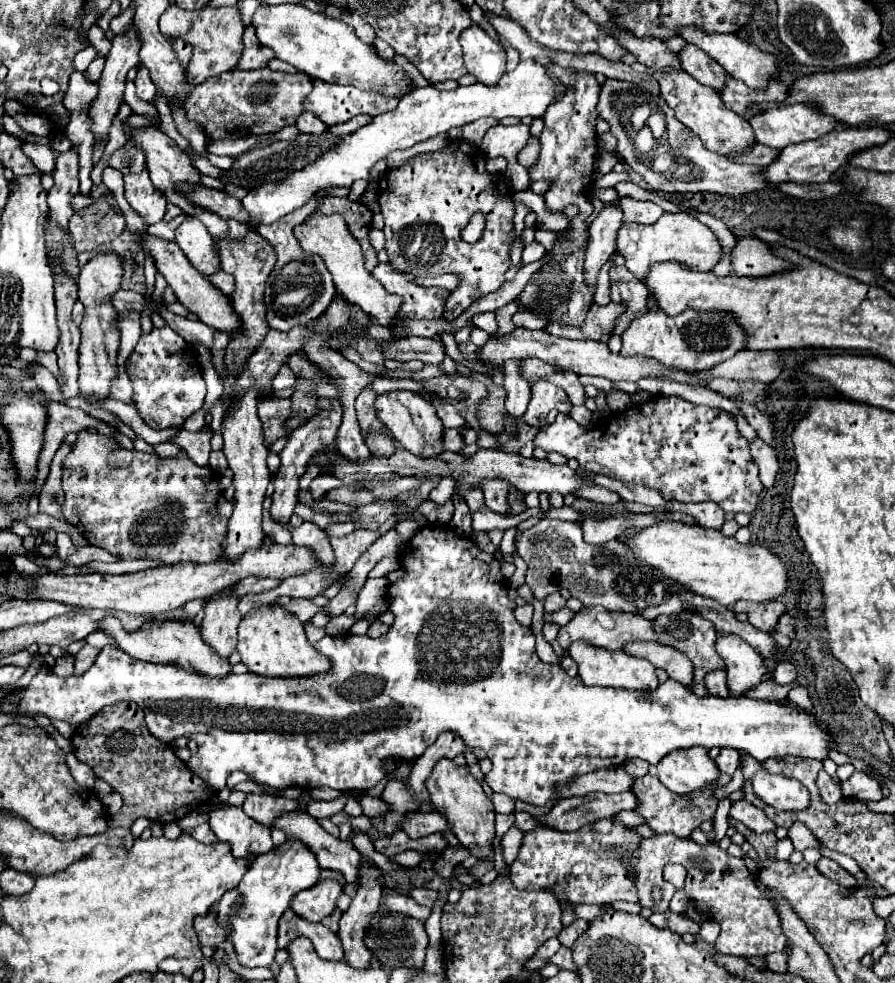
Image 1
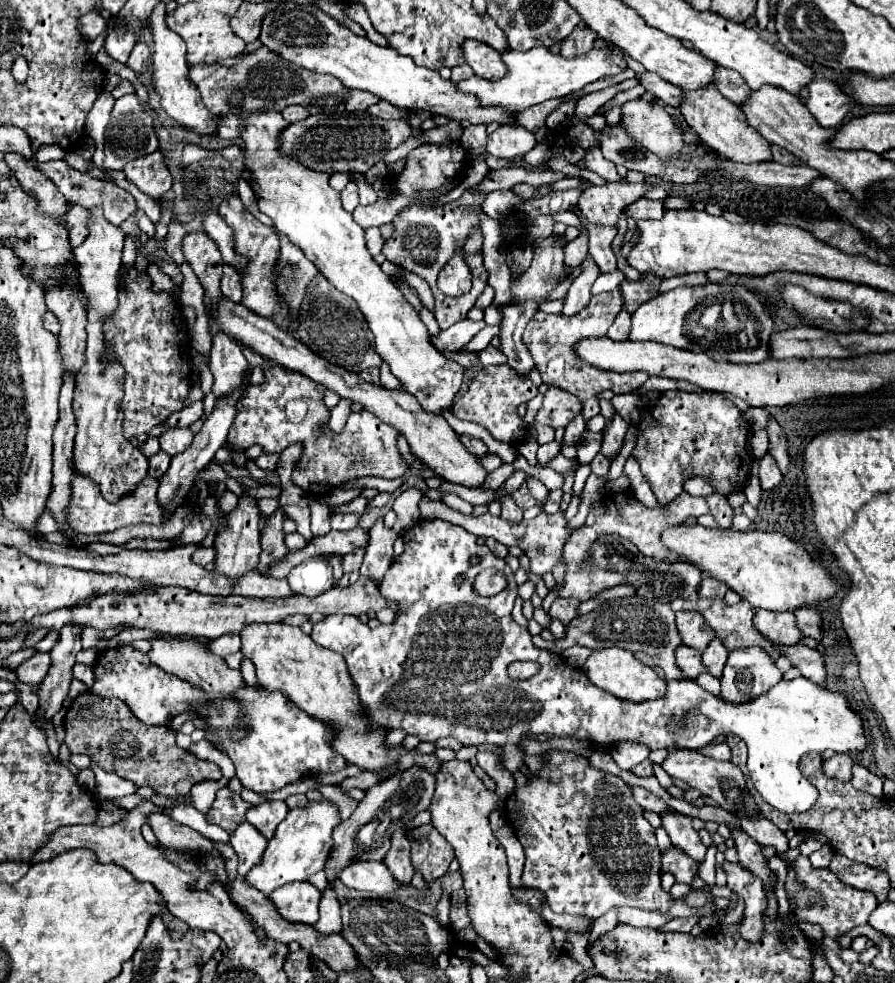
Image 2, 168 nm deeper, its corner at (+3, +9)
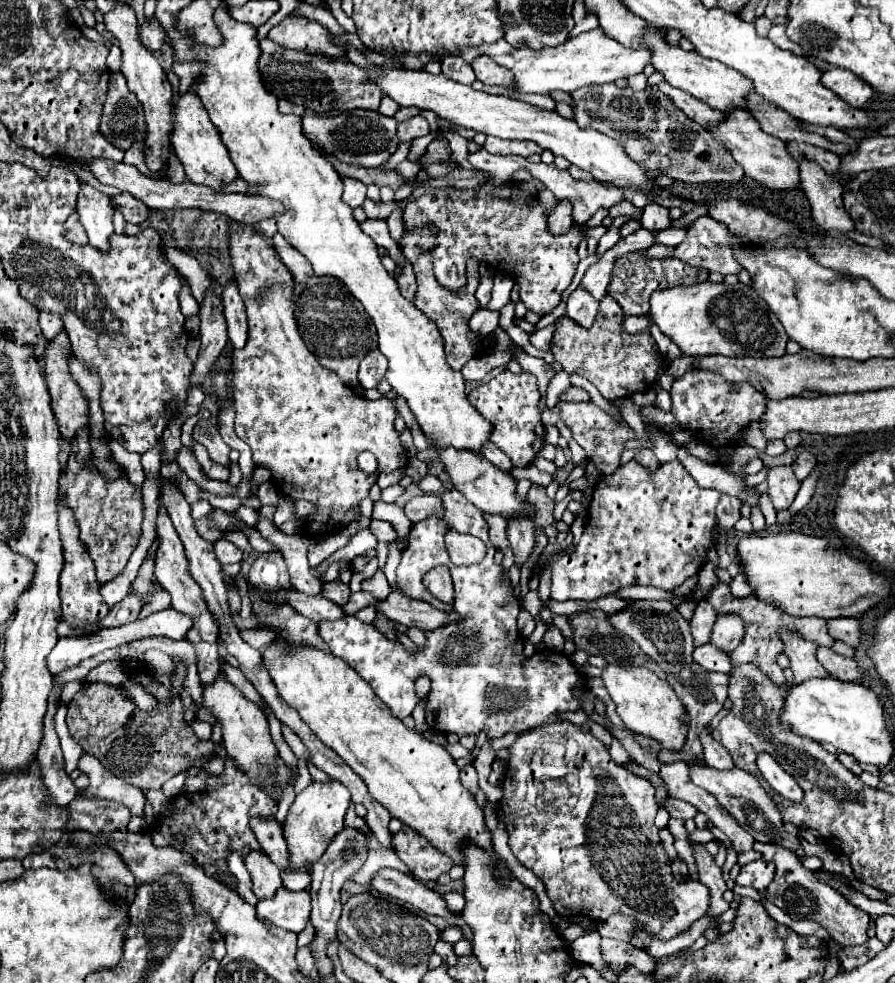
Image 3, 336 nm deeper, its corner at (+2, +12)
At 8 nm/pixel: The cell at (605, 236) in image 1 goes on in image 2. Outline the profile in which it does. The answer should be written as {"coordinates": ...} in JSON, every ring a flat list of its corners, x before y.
{"coordinates":[[591,257,581,265,581,269,583,269,583,273,573,281,573,285,565,297,565,303,563,303,561,313,567,317,577,315,581,309,585,309,585,305,589,305,591,285,599,277,599,267,595,265,595,261]]}

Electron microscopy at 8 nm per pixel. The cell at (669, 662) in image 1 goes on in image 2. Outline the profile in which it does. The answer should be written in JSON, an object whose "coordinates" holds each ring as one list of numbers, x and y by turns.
{"coordinates":[[687,645,677,647,677,665,681,667,681,671,689,677,689,679,697,679,701,673,707,673,705,665,701,663,701,653,697,653,695,649,689,649]]}

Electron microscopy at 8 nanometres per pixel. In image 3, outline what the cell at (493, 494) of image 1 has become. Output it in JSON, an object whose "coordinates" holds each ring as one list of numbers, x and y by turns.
{"coordinates":[[524,516,508,520,508,540,516,552,516,566,520,568,534,548,534,522]]}

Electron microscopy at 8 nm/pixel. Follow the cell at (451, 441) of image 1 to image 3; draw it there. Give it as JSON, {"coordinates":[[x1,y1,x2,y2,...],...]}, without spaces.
{"coordinates":[[486,442,480,452,482,452,482,456,486,456,494,466,498,466,500,470,508,472,508,470,512,468,510,458,506,458,506,454,502,454,502,450,498,450,498,446,494,446,492,442]]}

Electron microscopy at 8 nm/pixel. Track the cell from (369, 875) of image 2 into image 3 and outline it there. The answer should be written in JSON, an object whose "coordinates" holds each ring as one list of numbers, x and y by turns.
{"coordinates":[[382,868,374,874,374,878,370,880,372,888,378,890,381,894,386,894,400,902,409,904,426,914,438,914,450,920,450,924,460,926,466,934,466,940,470,940,470,928,460,920,460,918,452,918,452,912,446,908,446,902,442,900,442,896,428,888,424,882,418,882,412,876,406,876,398,870,392,868]]}

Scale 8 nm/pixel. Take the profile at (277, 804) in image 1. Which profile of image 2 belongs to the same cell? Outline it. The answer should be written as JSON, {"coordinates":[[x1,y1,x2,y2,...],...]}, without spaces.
{"coordinates":[[271,801,271,803,251,807,247,811,247,823,251,823,265,839,269,839,273,837,277,825,285,819,287,813,289,807,283,801]]}

